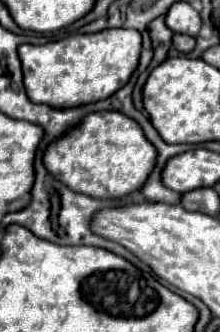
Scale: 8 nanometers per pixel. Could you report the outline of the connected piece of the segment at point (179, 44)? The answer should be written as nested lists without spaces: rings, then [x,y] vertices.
[[[173,35],[173,47],[181,53],[191,53],[193,47],[195,47],[195,39],[189,37],[189,35]]]

